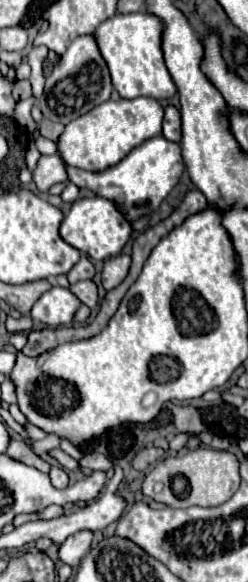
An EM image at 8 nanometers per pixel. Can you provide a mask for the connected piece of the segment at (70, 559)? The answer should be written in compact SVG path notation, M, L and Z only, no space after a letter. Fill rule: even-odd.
M80 530L76 534L72 534L62 546L60 546L60 558L64 564L76 566L80 564L80 560L88 554L92 542L92 532L90 530Z

